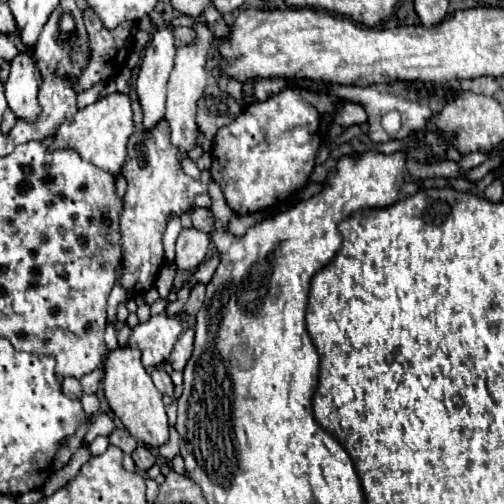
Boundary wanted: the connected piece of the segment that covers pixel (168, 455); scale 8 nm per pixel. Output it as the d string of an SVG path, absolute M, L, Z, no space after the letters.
M170 428L170 440L160 448L160 456L166 460L172 460L176 454L178 454L178 432Z

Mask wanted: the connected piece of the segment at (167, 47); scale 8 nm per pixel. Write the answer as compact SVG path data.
M172 26L156 28L144 50L136 82L140 104L144 110L144 130L150 130L156 122L164 118L166 82L174 68L174 56L176 56L176 46L174 46Z

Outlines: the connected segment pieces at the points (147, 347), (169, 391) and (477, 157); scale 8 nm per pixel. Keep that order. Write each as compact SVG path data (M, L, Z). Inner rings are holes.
M158 314L152 316L148 322L138 324L132 330L128 346L138 348L142 352L142 364L146 370L150 370L156 364L168 360L180 334L182 334L182 326L176 318Z
M152 370L152 380L154 380L154 384L156 384L156 388L162 392L162 394L166 394L166 396L172 396L174 394L174 384L172 384L172 380L170 380L170 376L164 372L164 370Z
M474 152L467 155L463 155L458 164L460 164L460 167L464 171L468 171L477 168L488 158L489 158L488 154L484 154L481 152Z

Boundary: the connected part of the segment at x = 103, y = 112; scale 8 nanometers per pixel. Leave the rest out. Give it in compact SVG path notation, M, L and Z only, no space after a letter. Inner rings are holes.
M114 92L104 98L98 98L94 104L78 110L70 120L64 120L64 124L54 134L52 150L70 146L70 148L78 150L78 154L84 160L92 162L94 166L98 166L110 174L118 174L126 160L126 142L132 136L132 130L134 130L132 100L128 94Z

